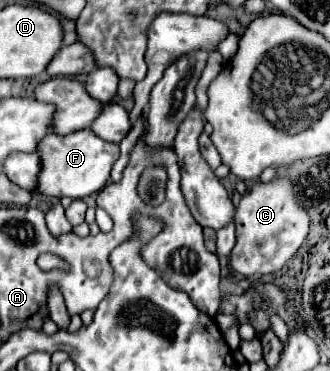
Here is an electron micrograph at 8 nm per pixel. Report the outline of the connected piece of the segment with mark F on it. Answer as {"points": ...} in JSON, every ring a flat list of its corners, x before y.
{"points":[[79,130,65,136,43,136,43,140,39,140,39,156,43,160,43,172,39,174,39,184,35,188,37,194,57,198,85,198,99,192,107,184,111,166,119,158,119,146,101,140,89,130]]}

